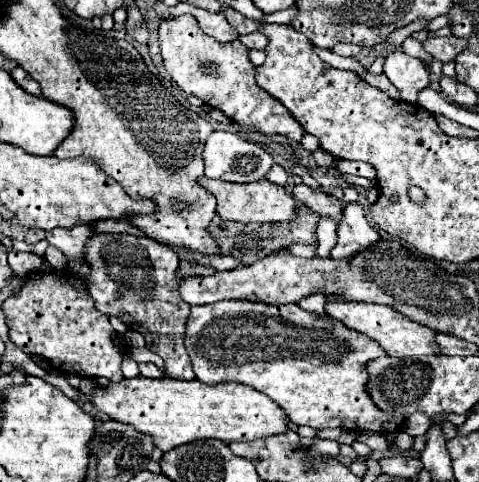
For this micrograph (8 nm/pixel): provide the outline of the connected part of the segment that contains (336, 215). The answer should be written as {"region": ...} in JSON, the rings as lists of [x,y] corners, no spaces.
{"region":[[[296,184],[292,188],[292,194],[300,202],[304,202],[310,210],[318,212],[320,216],[332,216],[336,222],[340,222],[340,218],[342,218],[342,204],[340,204],[338,198],[328,196],[328,194],[320,192],[320,190],[314,190],[314,188],[306,186],[306,184]]]}

